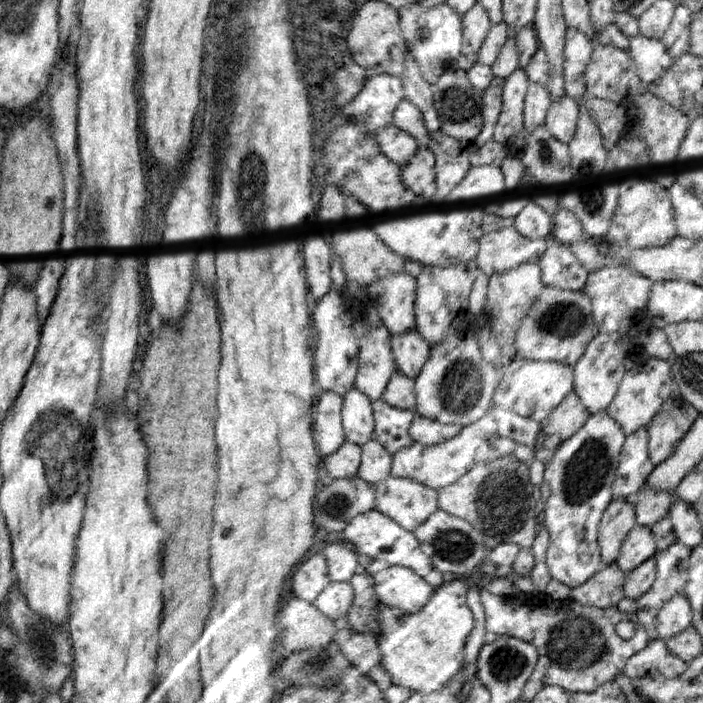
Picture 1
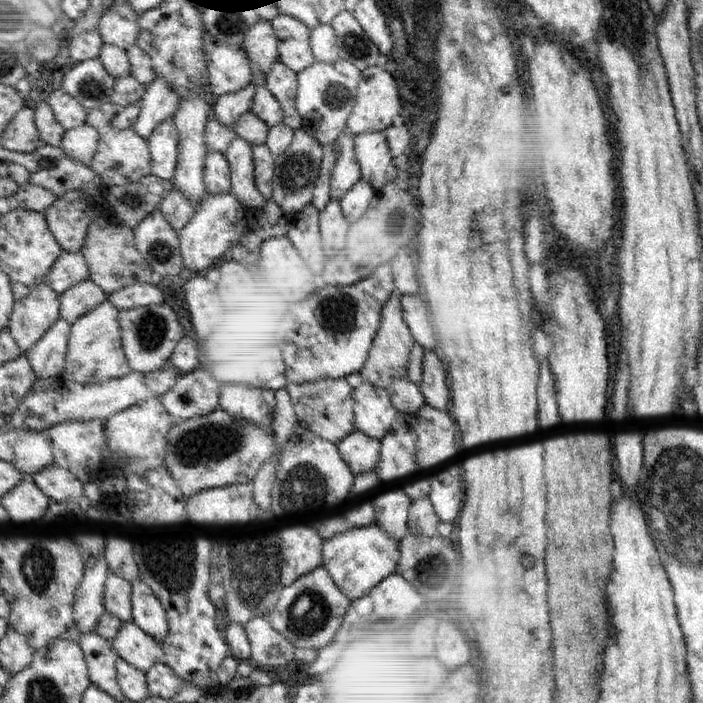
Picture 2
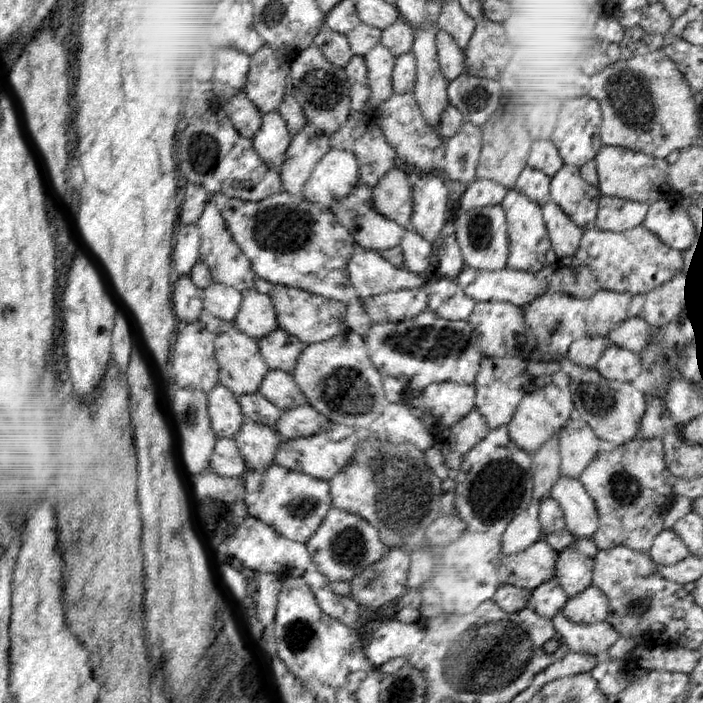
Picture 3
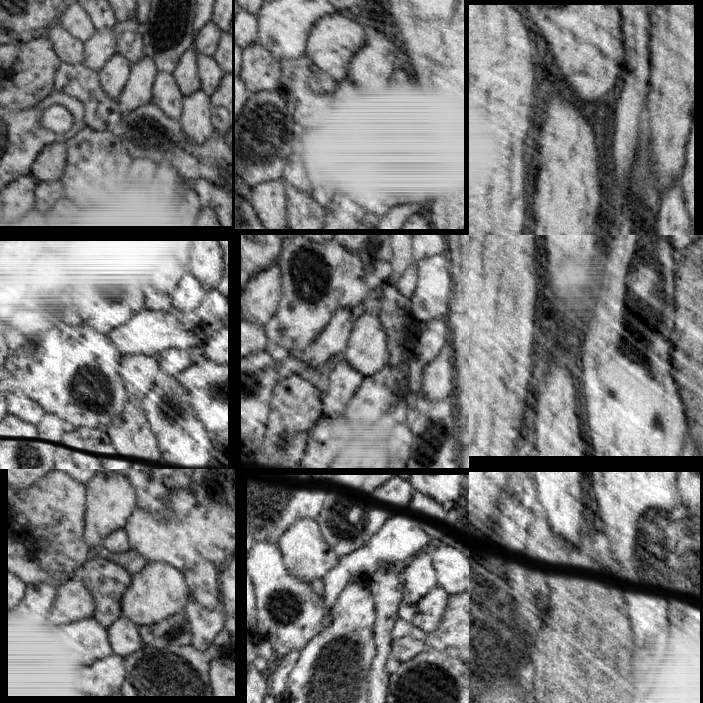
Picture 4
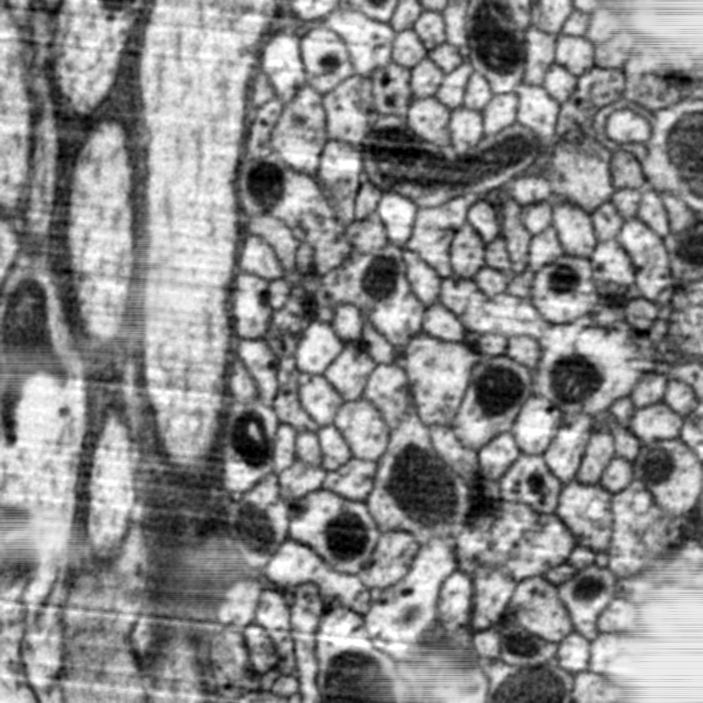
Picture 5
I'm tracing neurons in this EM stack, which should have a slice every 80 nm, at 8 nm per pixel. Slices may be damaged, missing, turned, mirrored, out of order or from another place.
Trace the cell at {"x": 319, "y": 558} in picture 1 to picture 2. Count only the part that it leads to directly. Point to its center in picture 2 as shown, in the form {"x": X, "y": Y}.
{"x": 451, "y": 650}

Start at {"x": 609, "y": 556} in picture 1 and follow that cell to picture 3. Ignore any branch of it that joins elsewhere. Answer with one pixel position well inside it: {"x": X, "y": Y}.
{"x": 524, "y": 531}

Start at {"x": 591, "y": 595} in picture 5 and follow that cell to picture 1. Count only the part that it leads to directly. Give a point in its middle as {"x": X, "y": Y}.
{"x": 671, "y": 566}

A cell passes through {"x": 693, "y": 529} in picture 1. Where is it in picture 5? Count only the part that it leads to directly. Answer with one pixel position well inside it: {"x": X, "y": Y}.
{"x": 586, "y": 510}

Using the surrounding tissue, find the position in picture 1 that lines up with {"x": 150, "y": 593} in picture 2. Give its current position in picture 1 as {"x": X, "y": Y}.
{"x": 612, "y": 501}

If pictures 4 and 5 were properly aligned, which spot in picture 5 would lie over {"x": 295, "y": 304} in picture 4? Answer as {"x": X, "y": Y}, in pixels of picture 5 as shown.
{"x": 395, "y": 300}

